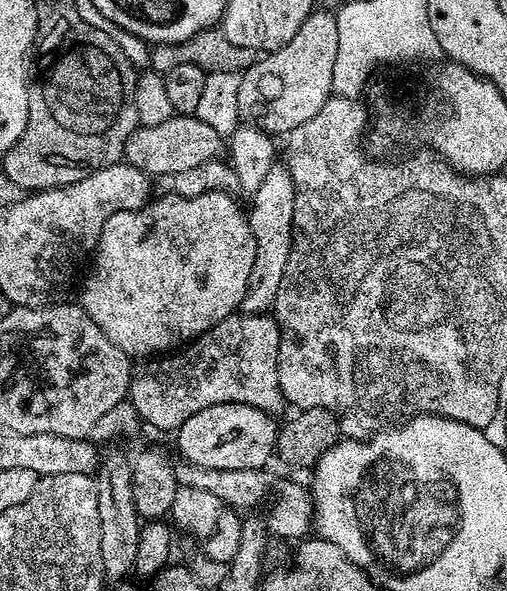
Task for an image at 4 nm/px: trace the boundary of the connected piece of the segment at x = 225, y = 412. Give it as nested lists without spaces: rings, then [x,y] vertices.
[[[226,402],[193,412],[177,431],[179,454],[184,463],[214,470],[249,468],[261,470],[275,454],[276,419],[261,408],[249,404]]]

